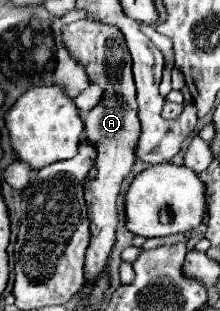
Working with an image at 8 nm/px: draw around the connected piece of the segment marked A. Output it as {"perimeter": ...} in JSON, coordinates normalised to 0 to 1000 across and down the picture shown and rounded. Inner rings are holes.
{"perimeter":[[[359,61],[341,74],[286,80],[277,100],[277,132],[295,138],[295,158],[314,164],[314,177],[332,177],[332,190],[350,190],[350,203],[368,203],[405,241],[414,267],[441,267],[477,299],[486,318],[459,318],[459,331],[441,331],[441,344],[423,344],[423,357],[395,363],[377,402],[386,402],[386,460],[423,460],[423,473],[441,473],[441,511],[423,524],[423,563],[386,576],[386,653],[405,666],[405,743],[414,743],[414,775],[386,814],[386,916],[405,923],[405,910],[423,910],[423,897],[441,891],[441,878],[468,878],[486,859],[486,833],[495,814],[523,788],[523,730],[532,730],[532,627],[550,614],[550,588],[568,576],[568,563],[595,550],[614,511],[605,511],[605,473],[623,473],[623,421],[641,421],[641,402],[623,395],[623,325],[614,325],[614,267],[605,267],[605,235],[595,235],[595,190],[586,190],[586,164],[568,151],[568,125],[550,113],[550,100],[532,87],[505,87],[486,74],[459,68],[423,68],[423,61]]]}

